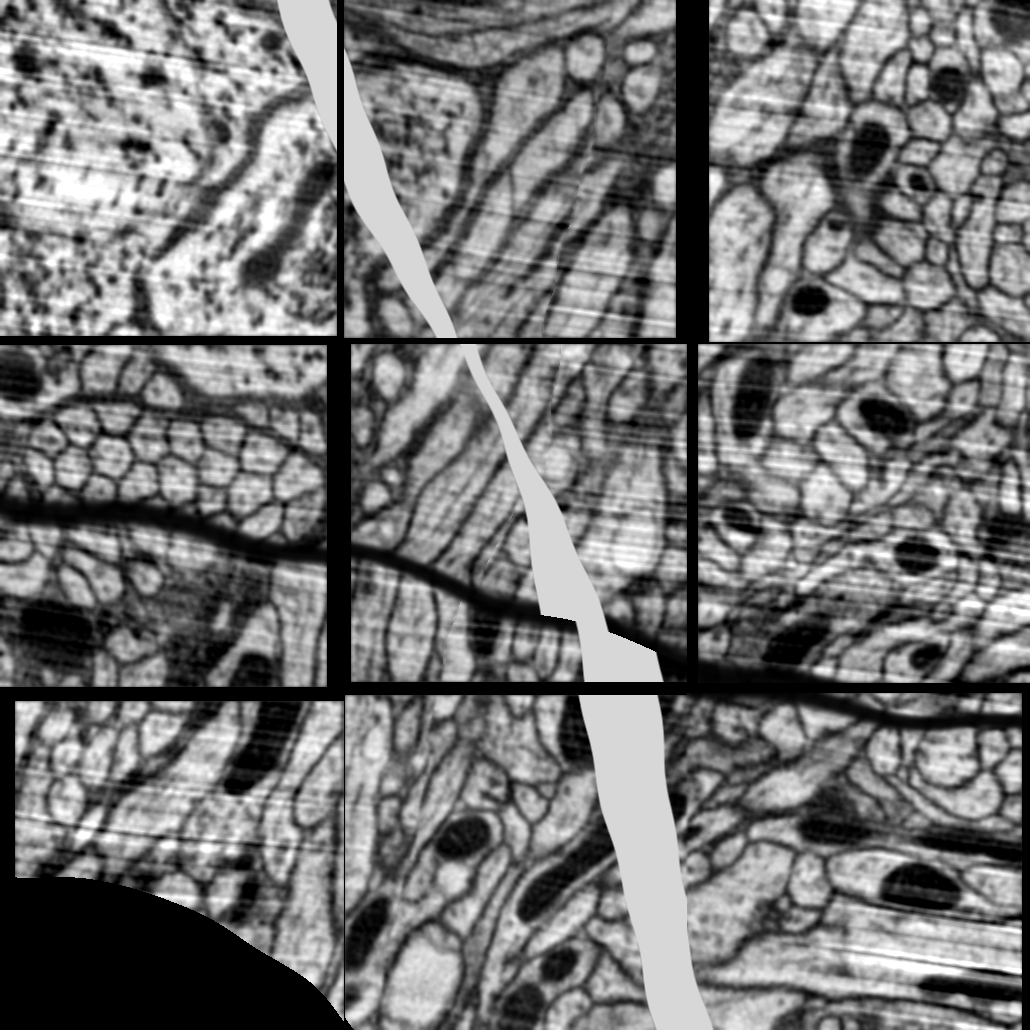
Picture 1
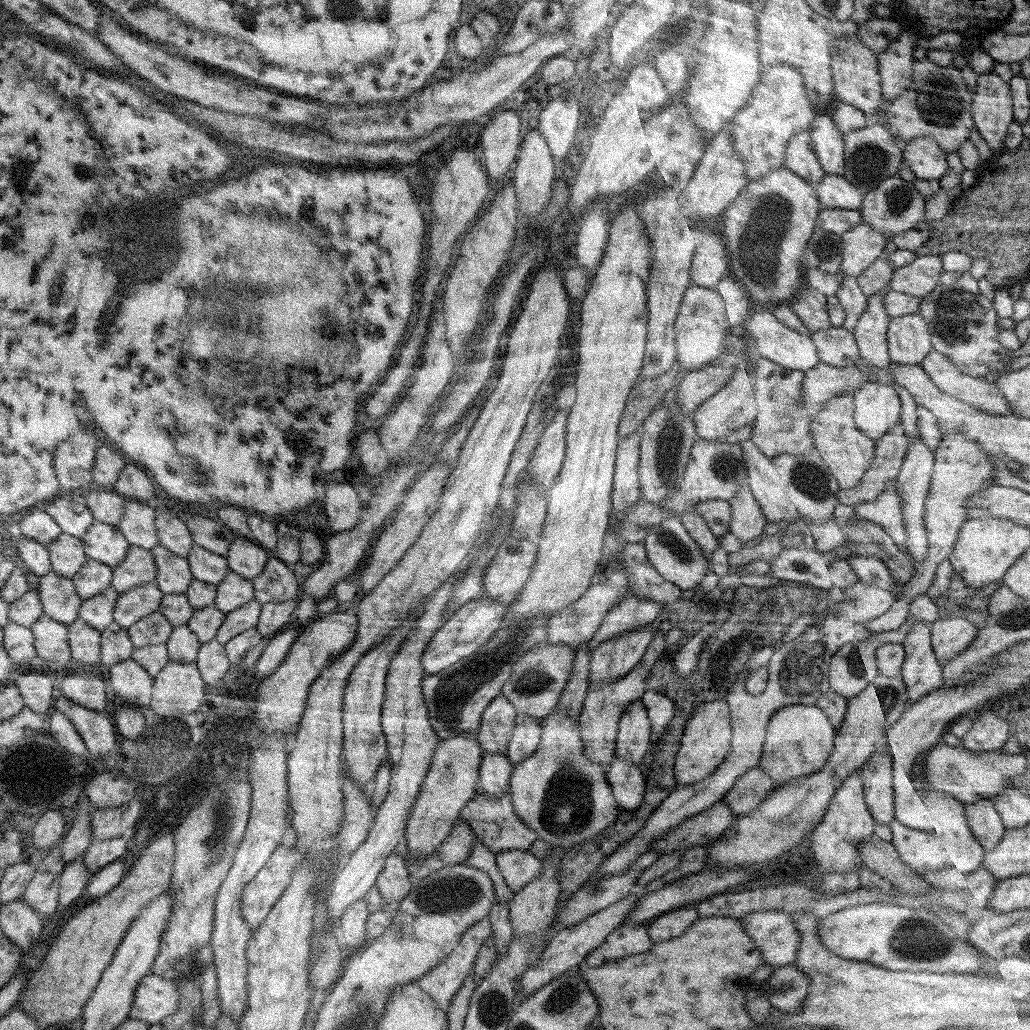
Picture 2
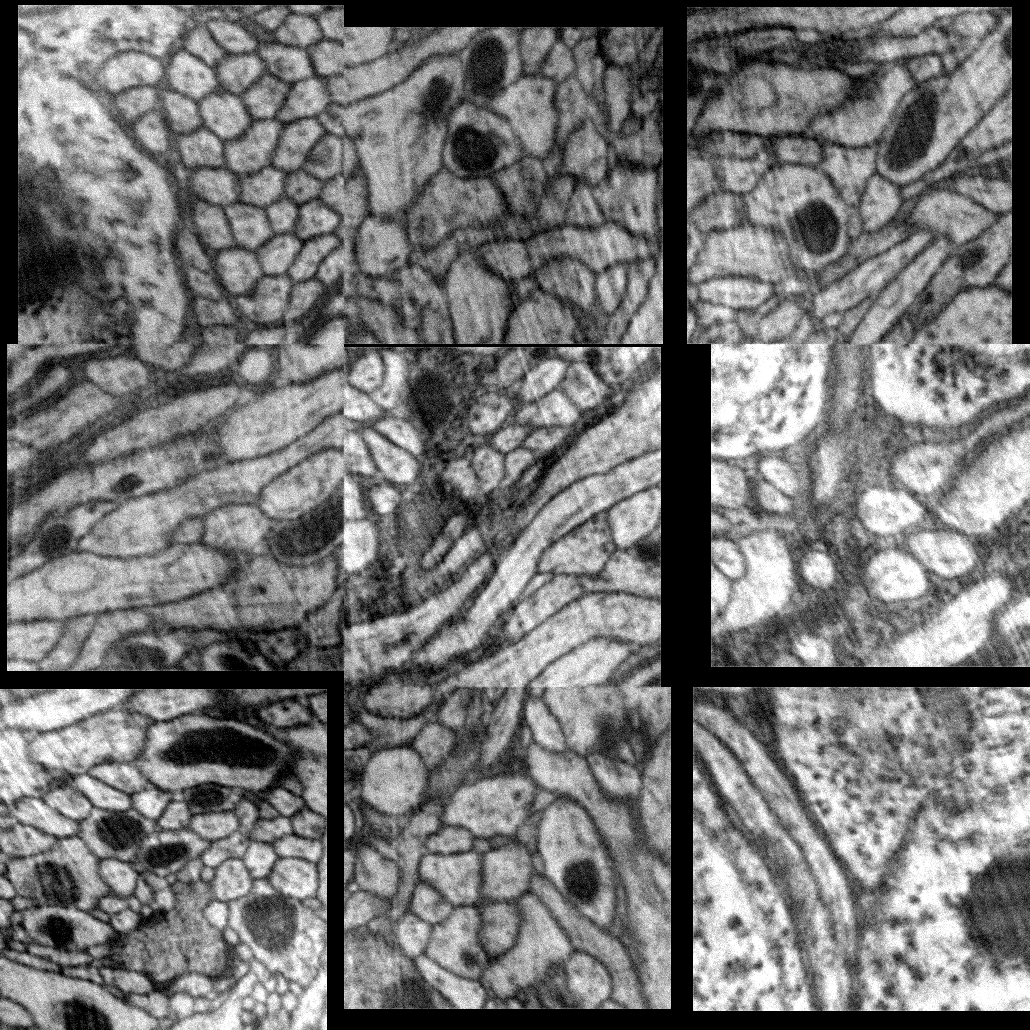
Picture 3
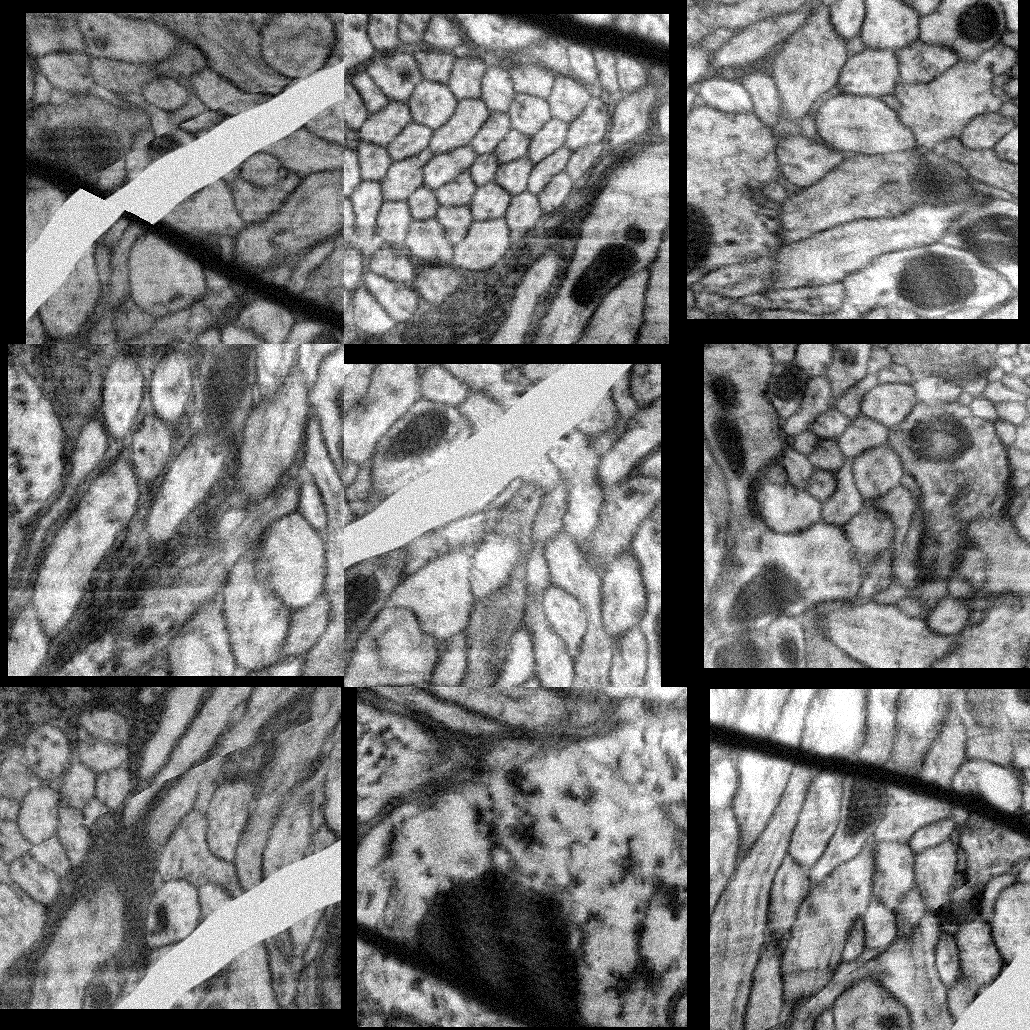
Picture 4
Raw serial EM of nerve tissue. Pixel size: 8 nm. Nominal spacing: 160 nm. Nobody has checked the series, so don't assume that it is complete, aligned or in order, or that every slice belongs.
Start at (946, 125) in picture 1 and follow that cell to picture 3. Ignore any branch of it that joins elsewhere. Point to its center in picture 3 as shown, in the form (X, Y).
(149, 803)

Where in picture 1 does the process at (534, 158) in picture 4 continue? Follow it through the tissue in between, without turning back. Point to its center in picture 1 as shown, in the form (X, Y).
(246, 494)

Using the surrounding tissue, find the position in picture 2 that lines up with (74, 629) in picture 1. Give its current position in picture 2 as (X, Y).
(56, 770)

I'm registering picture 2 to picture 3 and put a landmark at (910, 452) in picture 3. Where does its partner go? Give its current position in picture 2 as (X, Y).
(453, 193)

